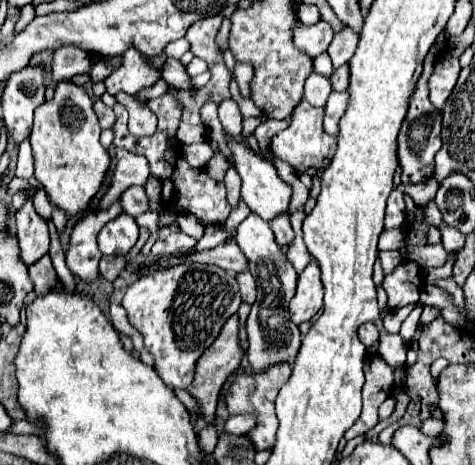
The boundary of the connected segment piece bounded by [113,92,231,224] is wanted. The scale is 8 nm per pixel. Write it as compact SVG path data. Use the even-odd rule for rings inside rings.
M167 92L155 100L149 100L149 110L153 110L153 114L159 118L159 126L157 132L149 138L137 138L127 130L127 108L123 104L115 104L113 112L117 116L117 122L113 126L113 144L121 148L127 148L135 154L143 154L149 160L149 168L151 174L163 184L163 202L171 206L171 210L175 212L191 212L195 214L199 220L203 220L205 224L223 224L231 212L227 198L225 198L225 184L223 182L215 182L209 178L209 174L205 172L205 168L191 168L183 154L179 152L181 142L177 140L177 128L181 122L181 104L177 102L173 92ZM167 180L171 182L171 188L167 184Z

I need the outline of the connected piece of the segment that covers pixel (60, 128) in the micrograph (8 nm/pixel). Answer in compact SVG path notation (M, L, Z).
M71 80L59 82L53 98L35 110L29 138L35 156L35 178L45 188L51 202L69 214L87 208L109 168L109 154L101 146L99 134L101 126L93 112L91 98L81 86L71 84Z

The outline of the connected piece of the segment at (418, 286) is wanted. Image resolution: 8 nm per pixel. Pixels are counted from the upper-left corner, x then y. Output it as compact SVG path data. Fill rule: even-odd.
M401 264L393 274L383 278L383 288L389 296L389 308L397 310L415 304L425 286L425 272L415 264Z

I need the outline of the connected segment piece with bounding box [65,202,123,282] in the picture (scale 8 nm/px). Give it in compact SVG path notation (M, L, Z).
M115 202L115 206L109 206L109 210L85 216L77 222L65 250L67 268L73 272L73 276L79 276L83 282L93 282L99 278L99 260L103 254L97 246L97 234L101 226L113 220L119 212L123 212L121 204Z

